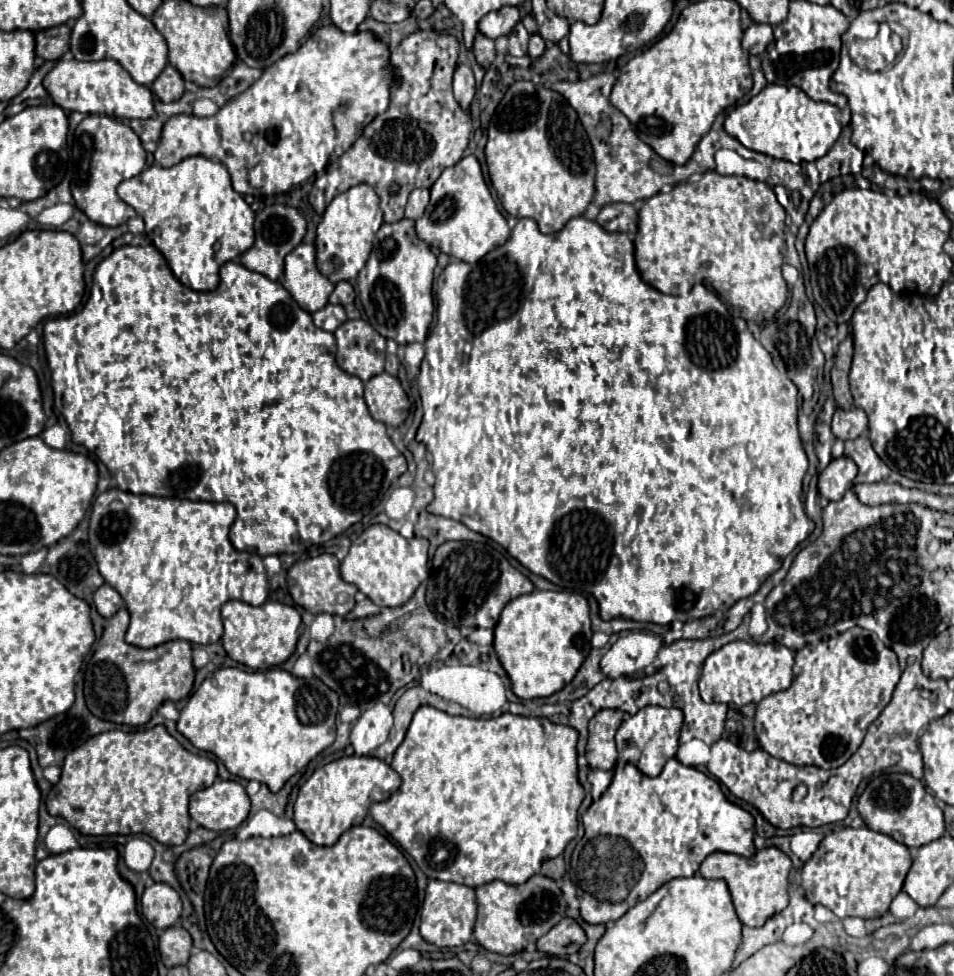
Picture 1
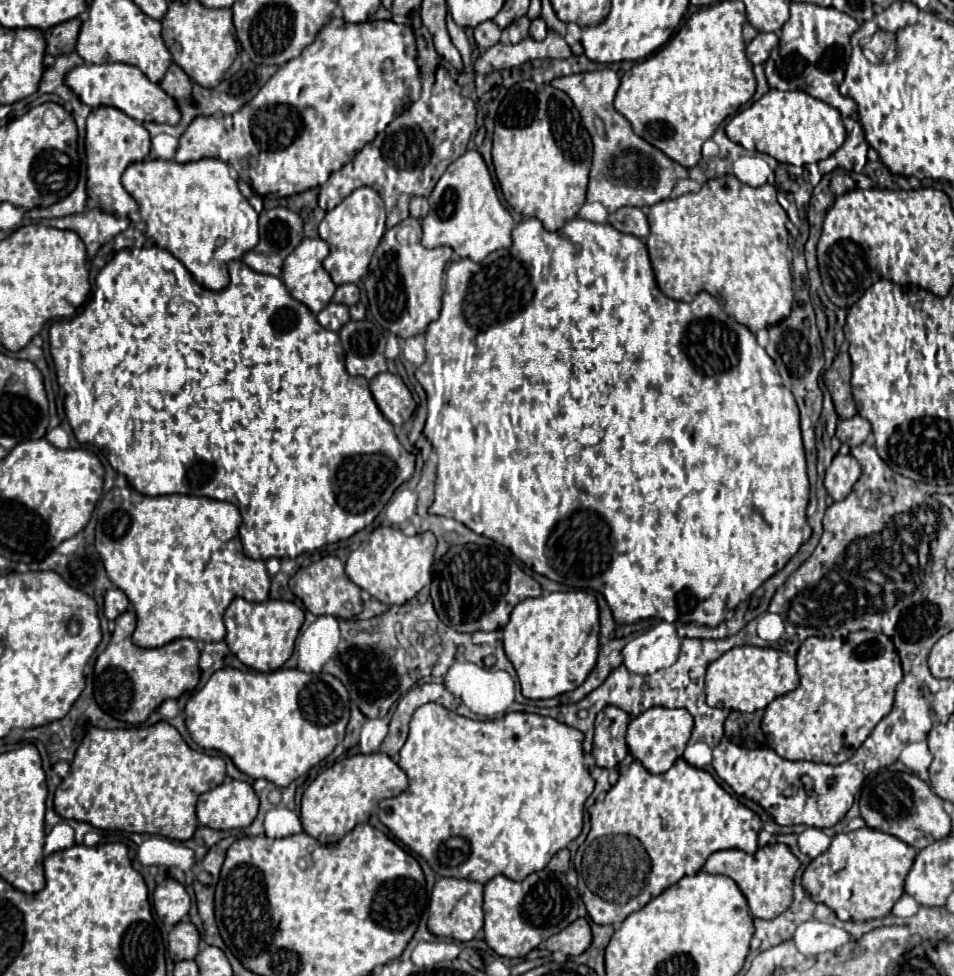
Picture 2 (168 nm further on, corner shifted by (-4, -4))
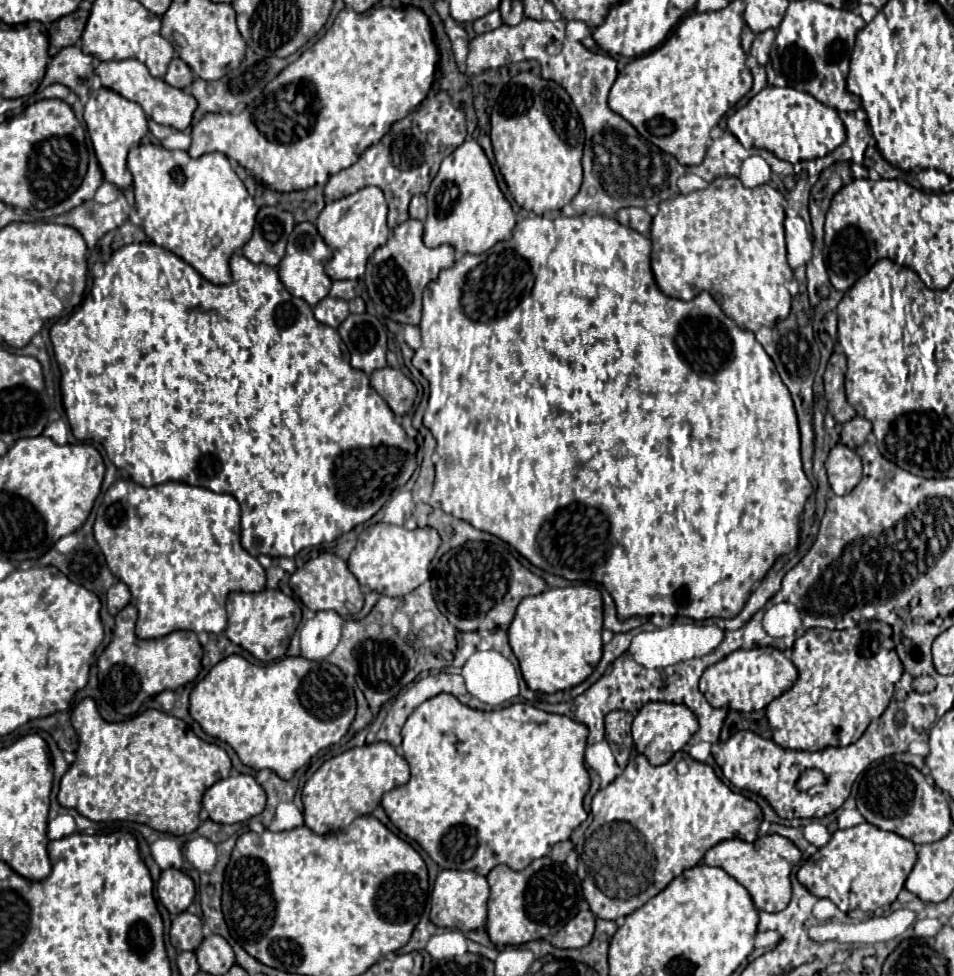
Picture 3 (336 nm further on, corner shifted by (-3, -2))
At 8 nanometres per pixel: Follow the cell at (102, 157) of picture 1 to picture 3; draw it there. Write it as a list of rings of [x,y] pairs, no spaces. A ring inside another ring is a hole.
[[[100,88],[90,94],[90,100],[84,108],[83,121],[86,122],[104,180],[124,192],[128,186],[132,186],[132,174],[126,168],[128,150],[132,146],[138,146],[140,140],[148,134],[148,118],[144,110],[136,102],[130,102],[112,90]]]

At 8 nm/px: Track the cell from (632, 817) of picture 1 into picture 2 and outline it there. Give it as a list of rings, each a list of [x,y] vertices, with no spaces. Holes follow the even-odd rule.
[[[683,758],[663,774],[651,774],[641,762],[633,762],[607,792],[605,800],[595,802],[589,808],[589,814],[593,826],[587,836],[589,846],[585,848],[581,868],[587,882],[583,902],[591,920],[597,924],[621,924],[631,912],[643,908],[651,898],[659,896],[683,876],[697,874],[705,860],[717,850],[737,848],[747,854],[755,854],[757,834],[761,830],[761,818],[753,810],[727,794],[707,770],[687,764]]]

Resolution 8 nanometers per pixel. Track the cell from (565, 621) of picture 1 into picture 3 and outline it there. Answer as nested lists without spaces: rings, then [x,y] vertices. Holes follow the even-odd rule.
[[[592,586],[548,588],[518,604],[508,628],[512,652],[520,662],[522,678],[534,692],[554,694],[586,680],[602,658],[602,598]]]

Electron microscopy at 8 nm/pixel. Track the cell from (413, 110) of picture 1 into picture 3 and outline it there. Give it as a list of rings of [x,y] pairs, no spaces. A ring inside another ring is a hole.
[[[440,90],[424,98],[406,118],[398,120],[394,128],[374,146],[364,150],[356,164],[352,164],[346,170],[340,170],[338,174],[330,176],[325,185],[324,196],[326,202],[340,200],[364,186],[378,186],[390,206],[388,226],[394,228],[400,222],[408,220],[408,204],[414,194],[426,194],[430,188],[432,178],[436,176],[442,154],[440,154],[440,142],[446,146],[448,152],[456,150],[466,138],[466,108],[454,106],[448,92]]]

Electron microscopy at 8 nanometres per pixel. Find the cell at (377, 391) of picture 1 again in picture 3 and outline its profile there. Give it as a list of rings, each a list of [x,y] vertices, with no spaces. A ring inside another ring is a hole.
[[[380,368],[370,376],[370,386],[384,398],[396,418],[402,418],[416,400],[416,386],[396,368]]]

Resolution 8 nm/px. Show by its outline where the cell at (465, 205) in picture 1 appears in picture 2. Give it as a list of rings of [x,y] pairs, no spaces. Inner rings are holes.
[[[467,150],[443,172],[429,196],[429,214],[423,224],[423,246],[451,246],[457,256],[481,262],[487,254],[511,246],[513,218],[501,204],[493,178],[477,150]]]

